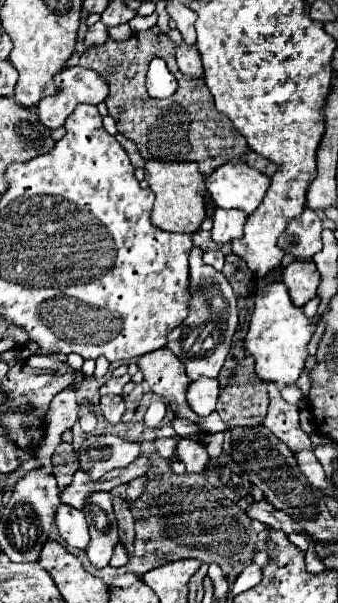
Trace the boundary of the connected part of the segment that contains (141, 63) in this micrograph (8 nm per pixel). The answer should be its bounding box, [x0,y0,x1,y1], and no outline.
[79,27,249,175]

